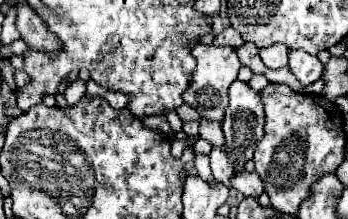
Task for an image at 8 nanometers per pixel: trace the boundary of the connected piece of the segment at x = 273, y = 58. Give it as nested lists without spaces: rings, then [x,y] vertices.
[[[284,44],[264,48],[264,50],[260,50],[260,58],[270,70],[278,70],[288,64],[288,48]]]

